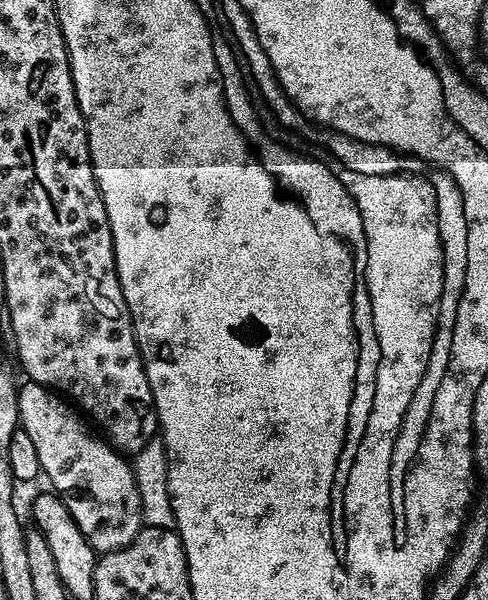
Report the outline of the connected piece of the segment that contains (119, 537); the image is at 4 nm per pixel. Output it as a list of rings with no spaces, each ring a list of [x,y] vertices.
[[[28,380],[25,383],[19,387],[17,396],[19,425],[34,443],[43,477],[52,481],[51,489],[59,494],[66,508],[70,508],[70,516],[74,516],[78,528],[82,528],[82,536],[86,536],[97,555],[126,548],[126,544],[130,544],[138,536],[144,521],[129,459],[113,449],[103,437],[95,438],[88,431],[89,423],[57,391],[41,386],[39,382]]]

